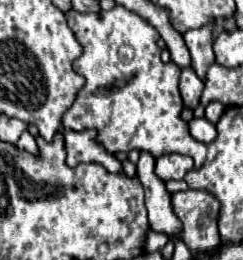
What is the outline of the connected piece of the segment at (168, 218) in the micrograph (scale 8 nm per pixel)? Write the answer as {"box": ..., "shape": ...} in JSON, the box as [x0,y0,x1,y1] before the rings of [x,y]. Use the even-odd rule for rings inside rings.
{"box":[136,152,182,240],"shape":[[[140,152],[140,160],[136,164],[138,178],[146,192],[146,210],[148,222],[154,232],[166,234],[170,240],[178,240],[182,232],[182,222],[174,216],[170,204],[170,192],[166,190],[164,182],[154,174],[154,156],[150,152]]]}

